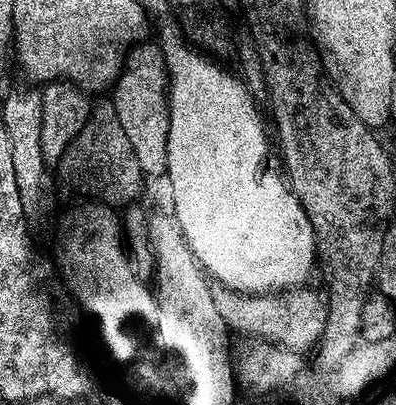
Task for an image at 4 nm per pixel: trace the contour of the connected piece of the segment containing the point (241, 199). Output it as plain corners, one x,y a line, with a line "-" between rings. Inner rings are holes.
171,27
164,29
161,38
169,80
170,127
165,182
171,186
170,210
189,249
203,271
228,291
268,295
302,288
317,267
313,225
286,182
267,183
267,131
255,108
257,100
238,74
230,75
219,64
222,62
188,45
184,36

